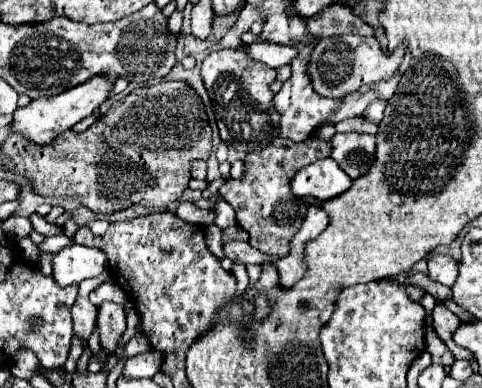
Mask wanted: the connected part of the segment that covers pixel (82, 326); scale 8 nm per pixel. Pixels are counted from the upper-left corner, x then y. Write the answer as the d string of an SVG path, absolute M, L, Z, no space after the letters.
M105 271L101 277L81 281L81 285L79 285L77 301L71 307L71 317L73 317L73 331L77 331L85 343L87 343L87 339L95 327L95 321L97 321L97 307L89 301L87 295L91 293L91 289L99 287L103 281L109 281L109 279L111 279L111 275L109 275L109 271Z

